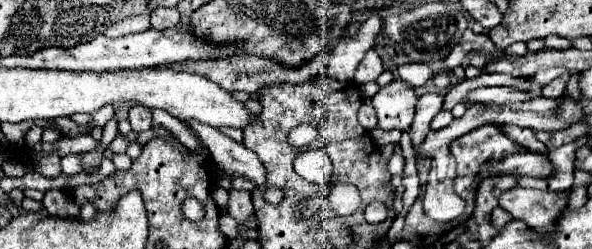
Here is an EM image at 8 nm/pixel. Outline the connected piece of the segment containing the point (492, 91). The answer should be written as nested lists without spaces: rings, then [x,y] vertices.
[[[478,88],[472,90],[464,102],[466,104],[476,104],[476,102],[512,102],[512,100],[528,100],[530,96],[522,90],[512,90],[512,88]]]

